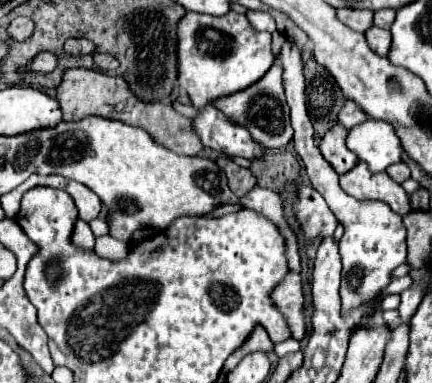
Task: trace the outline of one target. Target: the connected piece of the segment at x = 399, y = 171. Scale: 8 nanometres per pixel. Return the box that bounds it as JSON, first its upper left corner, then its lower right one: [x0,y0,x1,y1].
[386,162,410,184]

